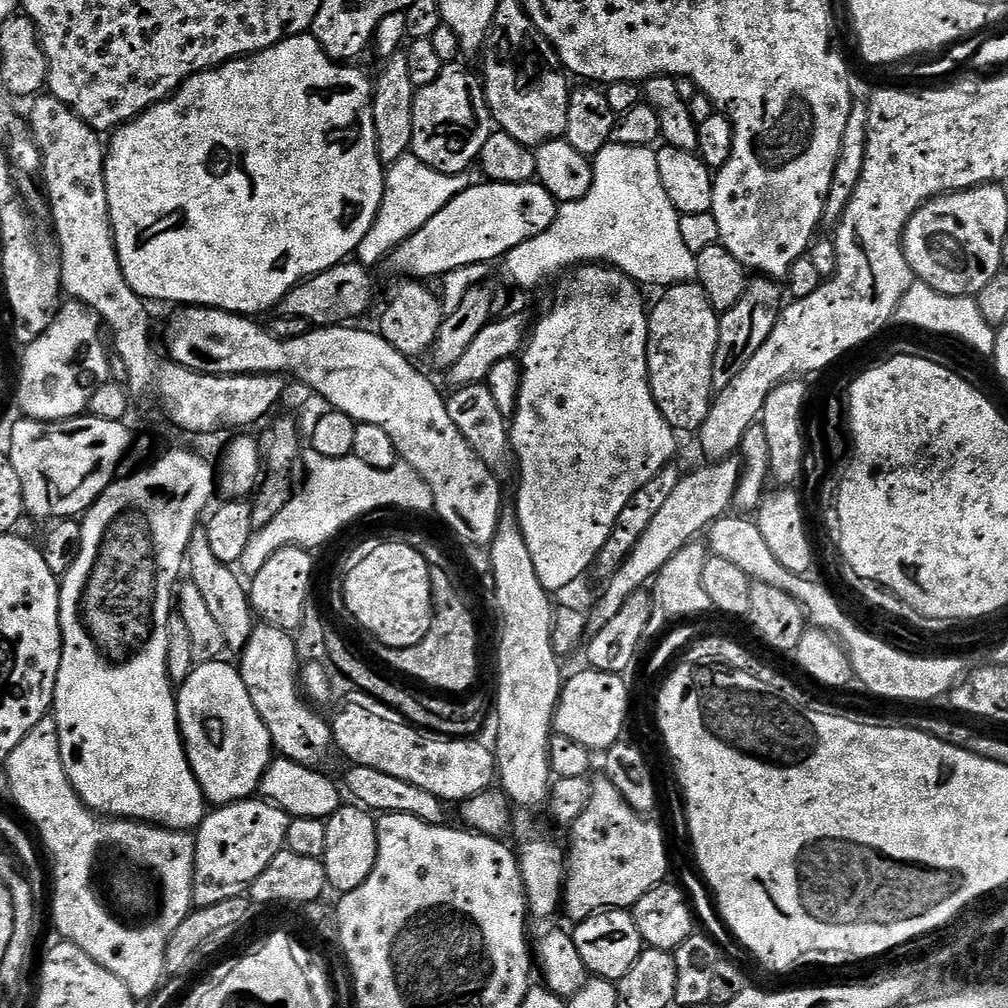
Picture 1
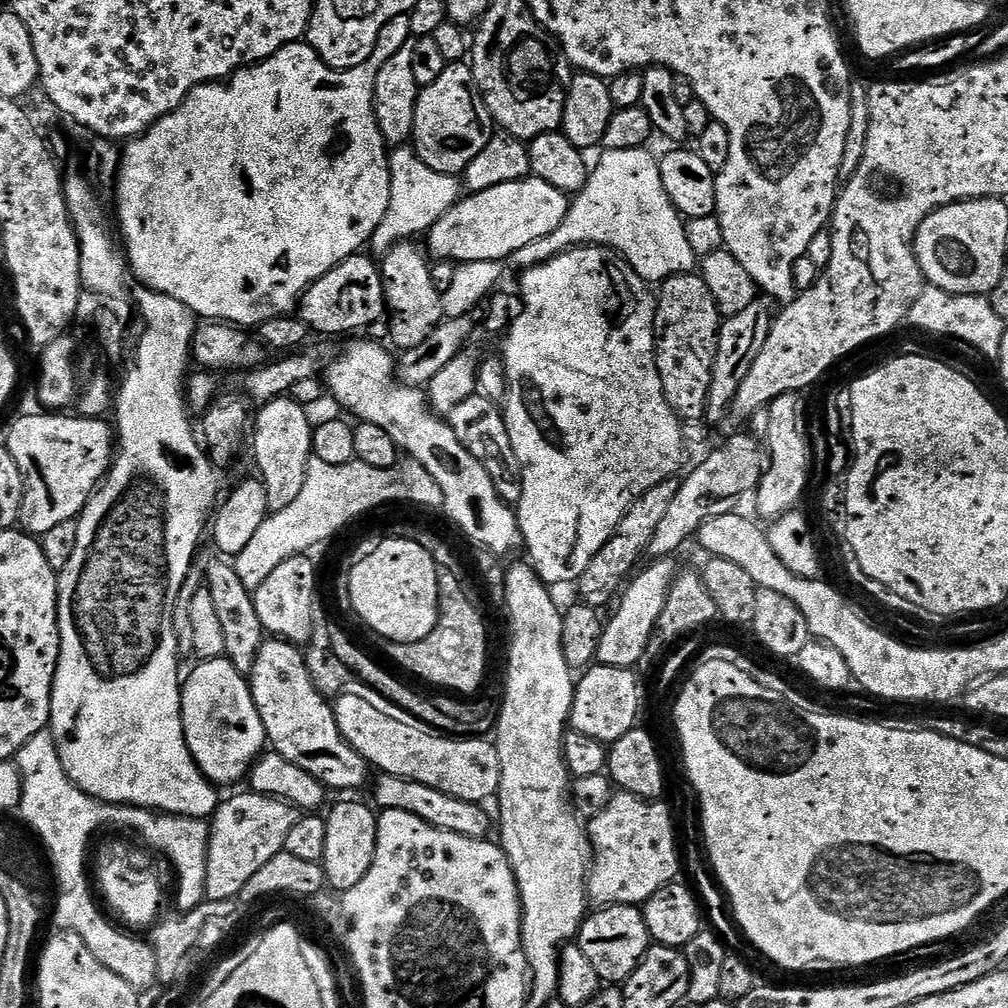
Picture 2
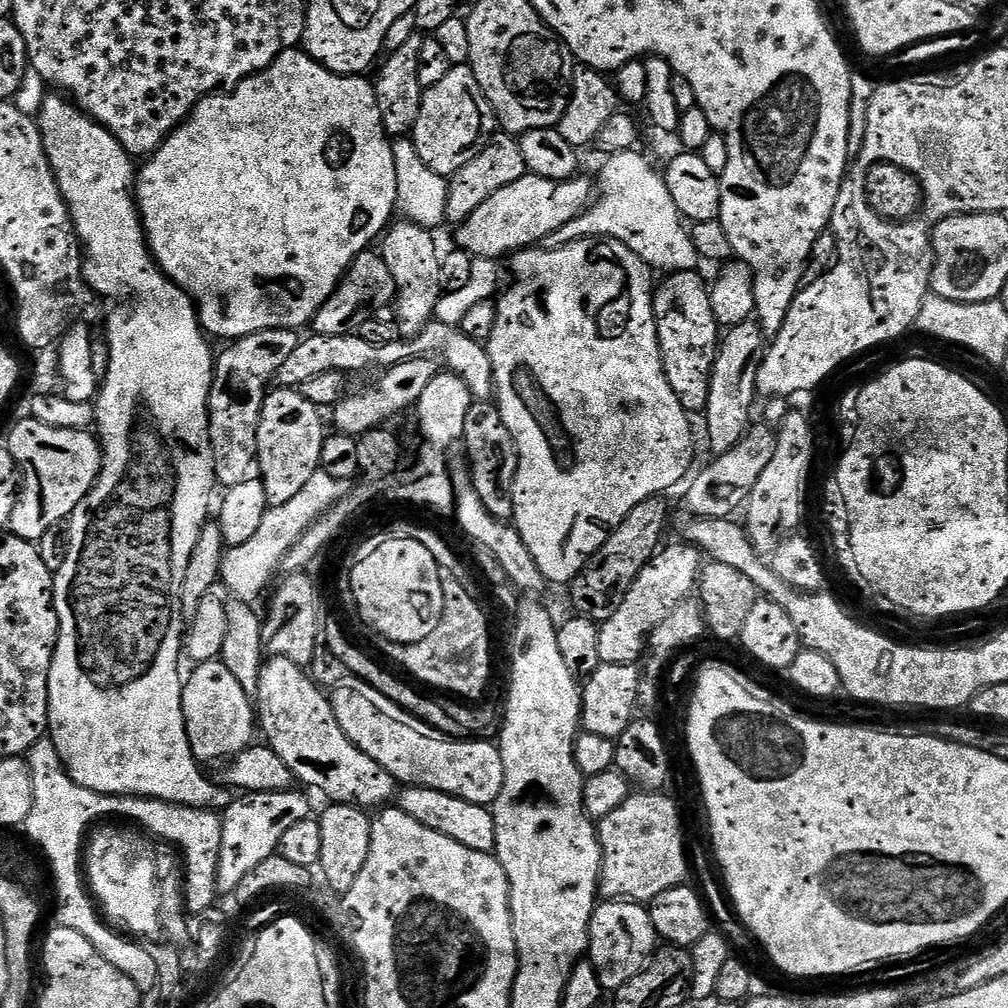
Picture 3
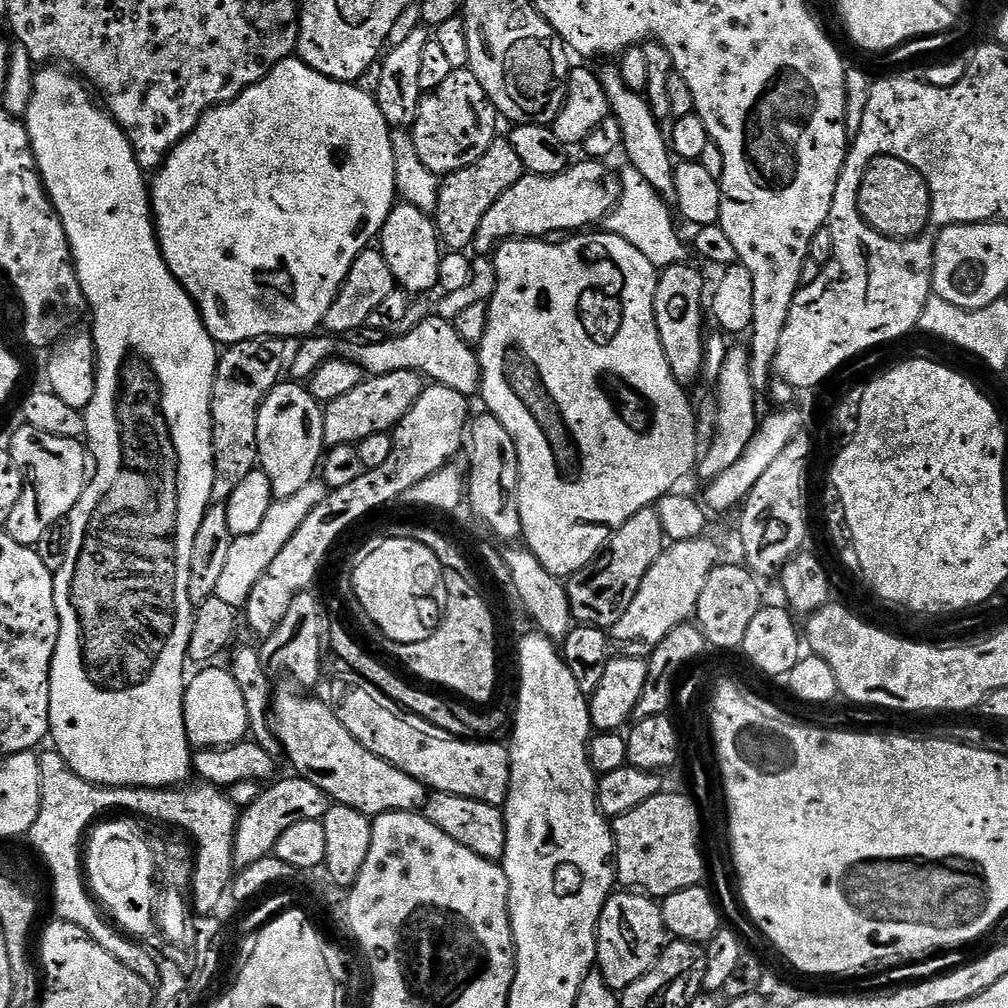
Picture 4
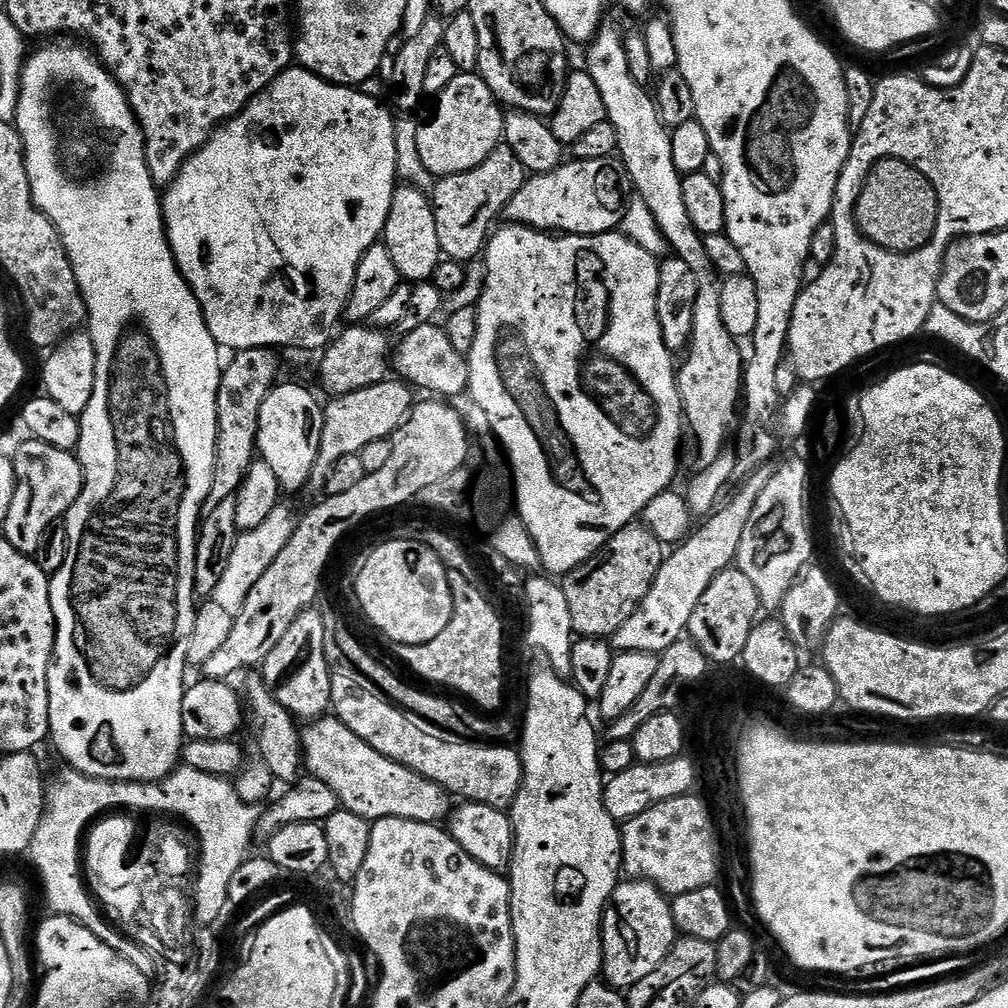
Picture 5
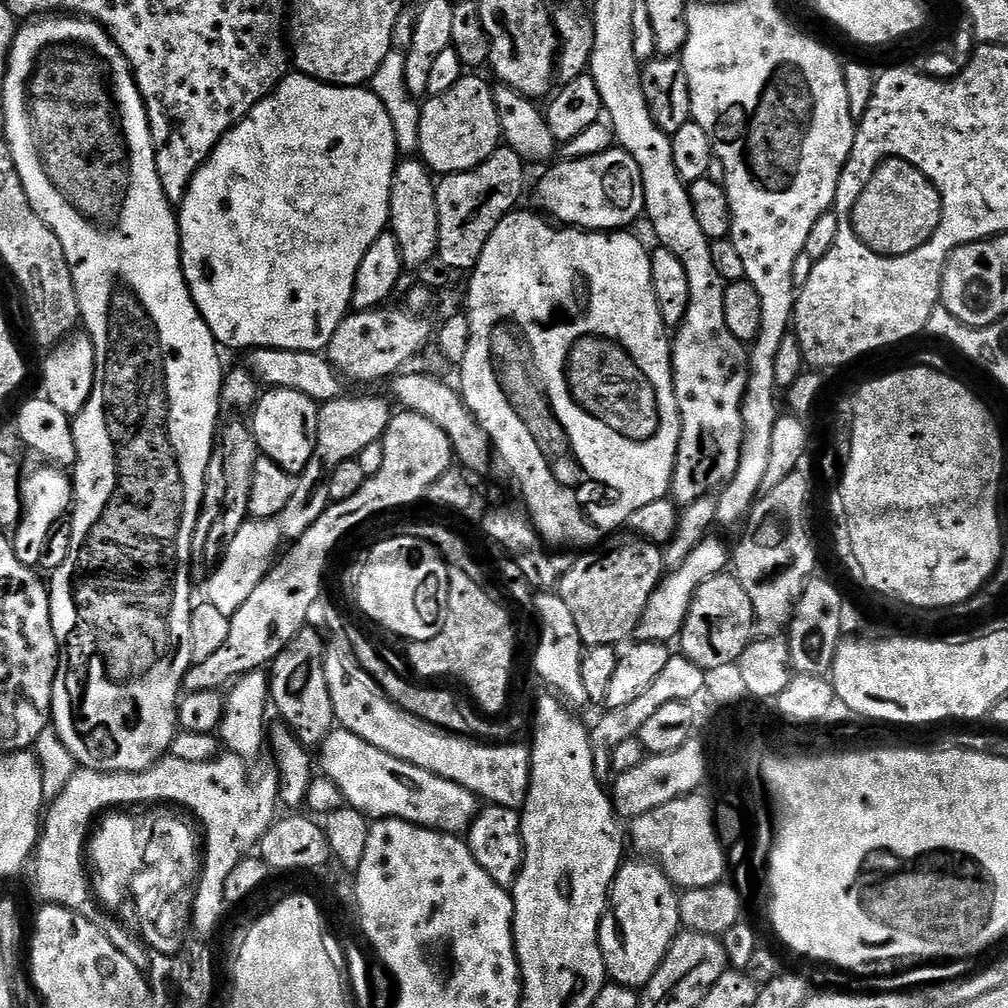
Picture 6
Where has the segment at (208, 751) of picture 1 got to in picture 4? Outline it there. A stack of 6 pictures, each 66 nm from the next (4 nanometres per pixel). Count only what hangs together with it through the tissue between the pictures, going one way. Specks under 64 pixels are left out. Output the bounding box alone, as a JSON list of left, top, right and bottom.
[184,666,249,749]

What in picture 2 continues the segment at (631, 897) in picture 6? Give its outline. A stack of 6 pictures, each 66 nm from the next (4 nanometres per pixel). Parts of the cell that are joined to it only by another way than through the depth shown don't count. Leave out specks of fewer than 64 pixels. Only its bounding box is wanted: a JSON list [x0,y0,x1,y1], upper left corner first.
[578,904,650,985]

